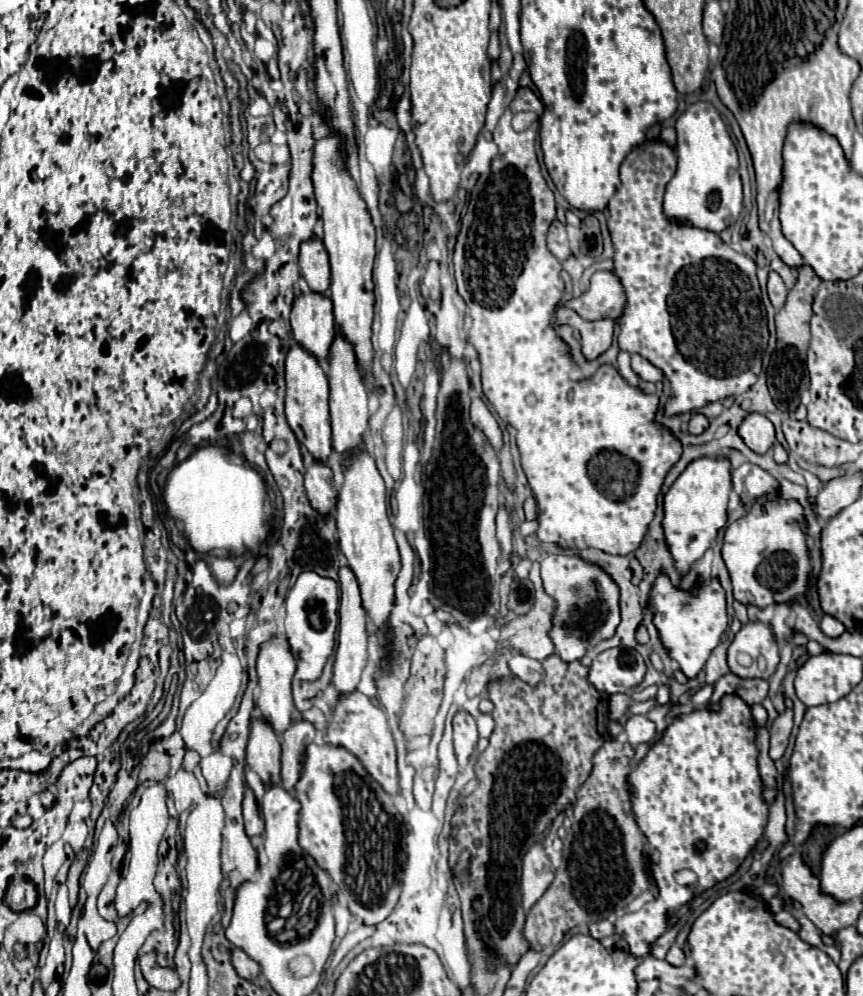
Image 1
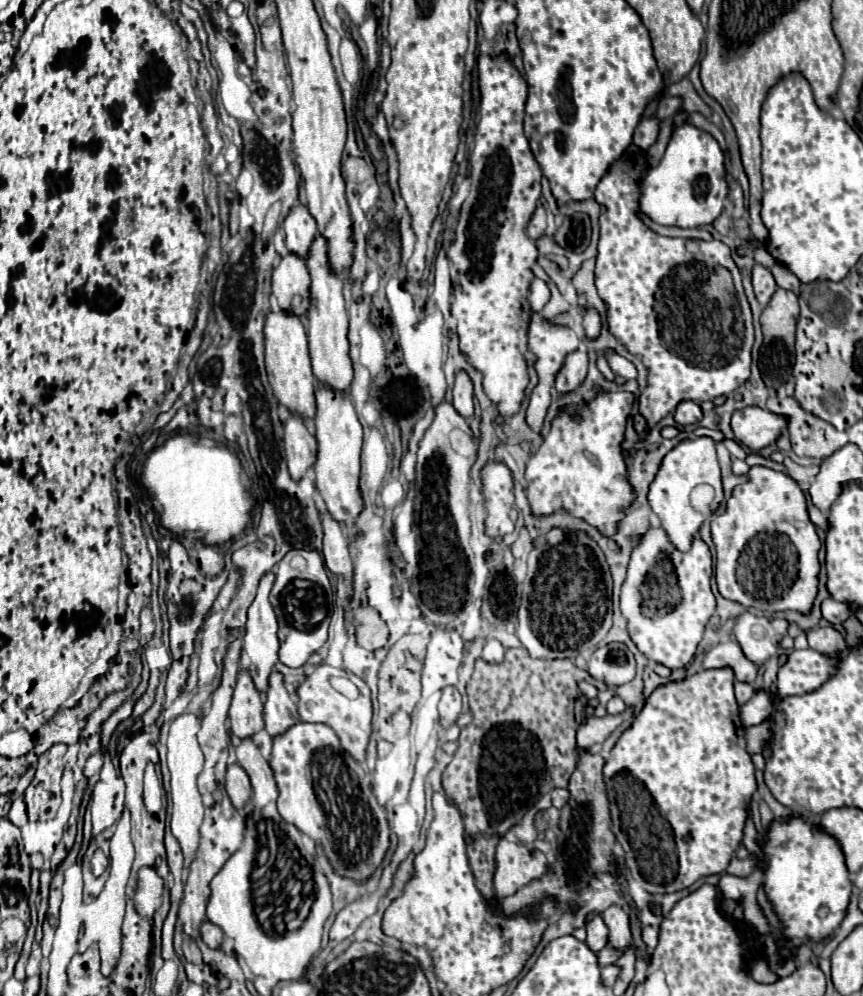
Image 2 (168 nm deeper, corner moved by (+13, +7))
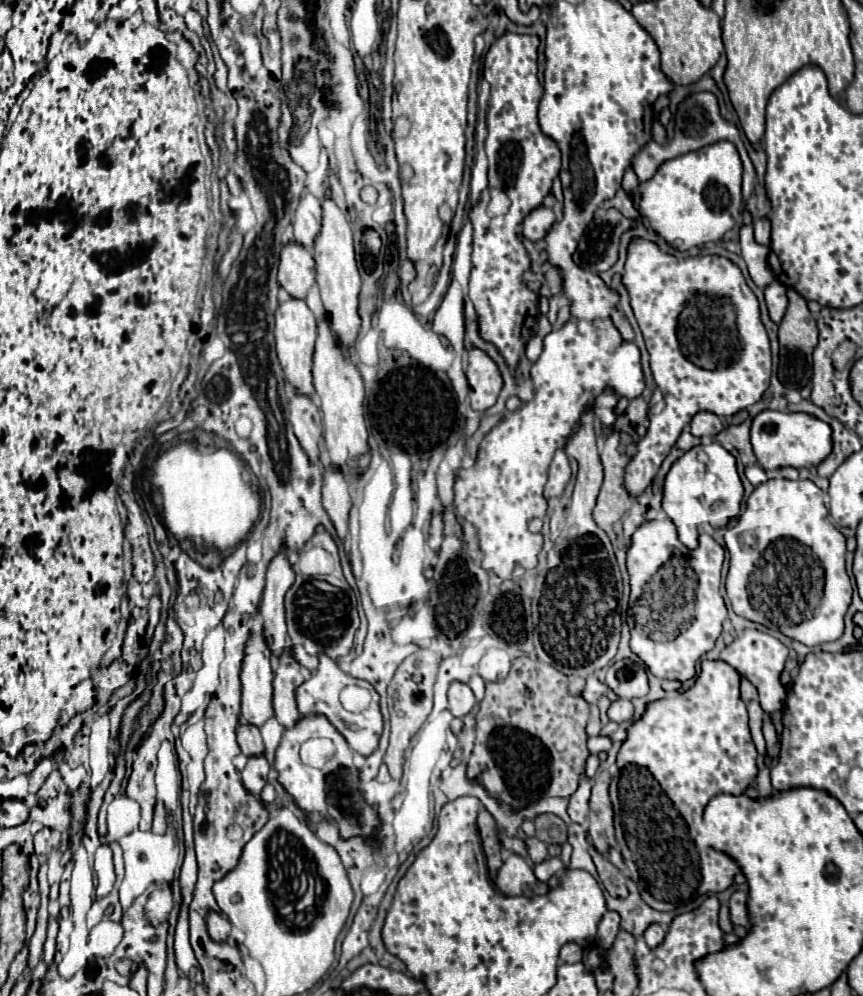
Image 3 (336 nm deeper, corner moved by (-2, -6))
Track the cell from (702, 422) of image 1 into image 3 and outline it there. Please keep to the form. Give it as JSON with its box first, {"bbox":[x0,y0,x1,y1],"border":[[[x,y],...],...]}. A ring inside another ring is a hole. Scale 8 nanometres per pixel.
{"bbox":[691,411,723,437],"border":[[[699,411],[691,421],[691,433],[695,437],[705,437],[705,435],[715,437],[721,429],[723,429],[721,419],[715,413],[709,413],[709,411]]]}

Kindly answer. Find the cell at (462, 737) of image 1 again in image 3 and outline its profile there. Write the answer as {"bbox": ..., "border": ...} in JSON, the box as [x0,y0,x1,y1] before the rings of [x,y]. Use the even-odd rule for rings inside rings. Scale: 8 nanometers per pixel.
{"bbox":[447,683,477,719],"border":[[[453,683],[449,687],[447,697],[449,697],[449,709],[451,709],[451,713],[455,717],[459,717],[459,719],[463,719],[465,715],[469,715],[473,711],[473,707],[477,705],[473,691],[465,683]]]}

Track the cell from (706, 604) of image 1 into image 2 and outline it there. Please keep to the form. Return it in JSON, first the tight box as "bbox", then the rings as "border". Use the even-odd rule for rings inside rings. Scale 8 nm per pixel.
{"bbox":[620,526,716,670],"border":[[[652,526],[640,536],[638,546],[632,550],[628,574],[622,584],[620,610],[622,610],[622,616],[628,620],[628,634],[630,634],[632,642],[648,660],[664,664],[670,670],[676,670],[676,668],[684,668],[694,658],[696,646],[700,644],[700,640],[704,636],[708,618],[716,610],[716,600],[710,590],[710,578],[712,578],[712,556],[710,556],[710,548],[706,546],[706,542],[702,538],[694,538],[692,548],[688,552],[680,552],[680,550],[676,550],[676,546],[670,544],[670,538],[666,536],[664,528],[660,528],[660,526],[658,528]],[[648,554],[656,554],[656,558],[652,558],[648,562]],[[650,574],[664,574],[660,578],[672,576],[674,580],[658,580],[656,582],[656,576],[650,576]],[[674,594],[678,594],[680,600],[674,600]],[[648,614],[658,614],[658,616],[648,618]]]}

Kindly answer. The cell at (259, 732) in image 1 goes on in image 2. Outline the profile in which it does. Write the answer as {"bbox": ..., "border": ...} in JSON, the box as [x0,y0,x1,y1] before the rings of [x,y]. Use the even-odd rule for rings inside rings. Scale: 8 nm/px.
{"bbox":[228,670,264,738],"border":[[[240,670],[228,712],[232,734],[236,734],[238,738],[248,738],[264,728],[262,706],[262,694],[256,690],[252,676],[248,674],[248,670]]]}

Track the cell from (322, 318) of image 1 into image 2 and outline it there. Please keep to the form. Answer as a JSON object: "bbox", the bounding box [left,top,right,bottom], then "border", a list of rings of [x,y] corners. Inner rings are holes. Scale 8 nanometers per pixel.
{"bbox":[272,252,310,314],"border":[[[288,252],[278,258],[278,264],[272,270],[272,292],[278,298],[280,308],[294,314],[304,314],[310,302],[310,274],[306,262]]]}

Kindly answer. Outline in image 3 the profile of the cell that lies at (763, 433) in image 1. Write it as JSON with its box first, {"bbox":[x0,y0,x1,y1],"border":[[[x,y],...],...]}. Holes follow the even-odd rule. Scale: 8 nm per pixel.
{"bbox":[751,411,831,469],"border":[[[761,411],[751,425],[751,445],[755,451],[755,457],[763,469],[779,469],[779,467],[811,467],[819,465],[829,453],[831,453],[831,427],[823,421],[819,421],[813,415],[803,413],[781,413],[781,411]]]}

